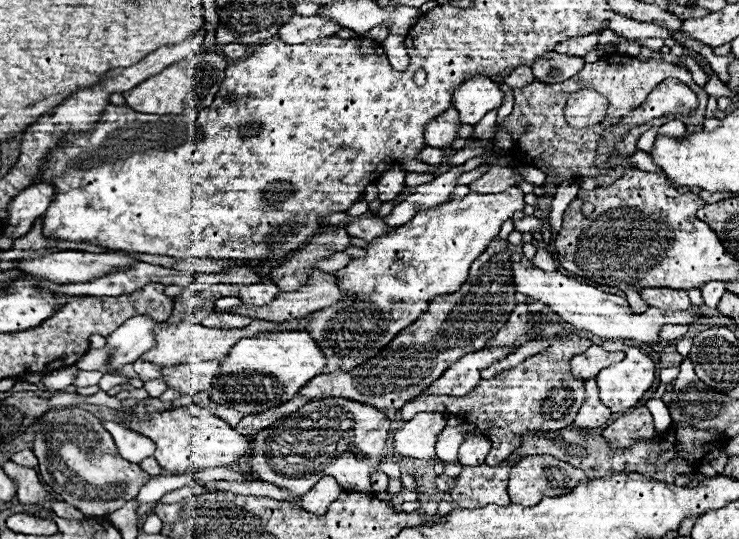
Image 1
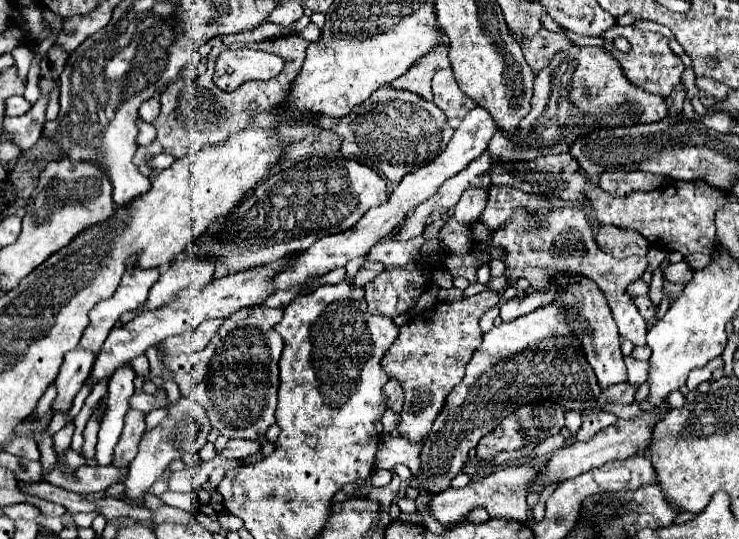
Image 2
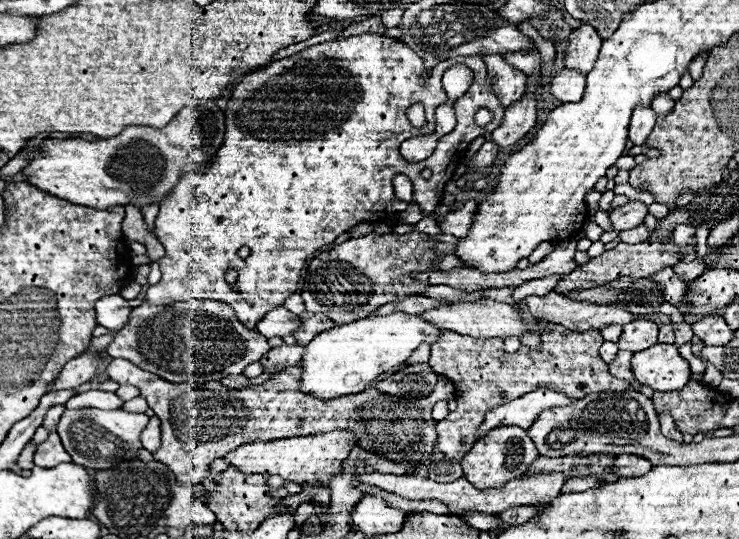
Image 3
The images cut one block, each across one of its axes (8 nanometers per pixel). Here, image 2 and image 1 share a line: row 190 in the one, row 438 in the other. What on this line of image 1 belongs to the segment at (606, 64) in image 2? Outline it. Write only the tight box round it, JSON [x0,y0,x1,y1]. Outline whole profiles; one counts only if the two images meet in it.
[436,424,466,462]

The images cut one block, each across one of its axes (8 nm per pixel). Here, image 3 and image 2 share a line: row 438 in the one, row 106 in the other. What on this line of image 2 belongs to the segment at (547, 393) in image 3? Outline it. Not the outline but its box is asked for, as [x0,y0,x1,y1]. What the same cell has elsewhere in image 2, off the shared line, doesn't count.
[274,106,496,292]

